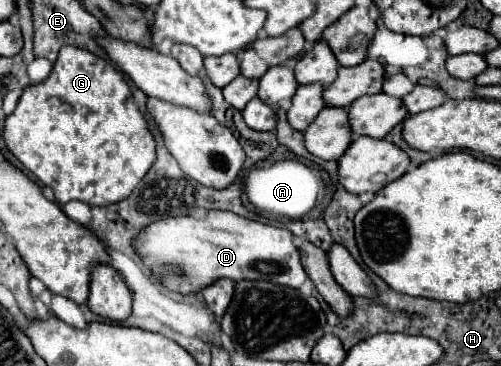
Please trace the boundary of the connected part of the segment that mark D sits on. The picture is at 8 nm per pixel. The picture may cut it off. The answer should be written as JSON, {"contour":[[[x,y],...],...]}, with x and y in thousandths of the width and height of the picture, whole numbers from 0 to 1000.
{"contour":[[[437,574],[413,579],[405,596],[333,590],[305,607],[269,650],[269,683],[329,787],[361,803],[397,798],[429,760],[537,765],[581,787],[597,787],[613,765],[581,634]]]}

